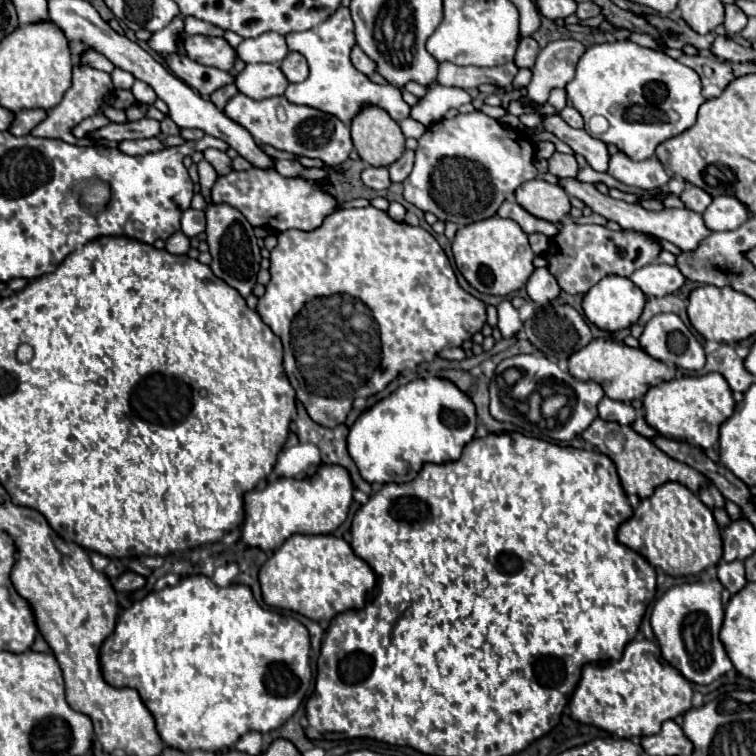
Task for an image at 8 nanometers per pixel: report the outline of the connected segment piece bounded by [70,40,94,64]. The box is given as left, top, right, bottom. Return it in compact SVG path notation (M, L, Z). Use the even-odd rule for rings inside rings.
M78 40L78 42L70 42L70 50L72 50L72 58L74 58L74 62L76 62L76 64L82 64L80 58L82 58L86 52L94 50L94 48L88 46L86 42L80 42L80 40Z

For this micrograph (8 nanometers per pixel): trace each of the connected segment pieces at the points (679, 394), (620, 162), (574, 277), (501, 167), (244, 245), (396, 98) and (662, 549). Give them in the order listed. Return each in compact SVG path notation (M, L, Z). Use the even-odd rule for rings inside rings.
M722 374L687 375L670 382L660 382L644 396L644 418L660 436L684 440L704 450L718 446L718 428L732 412L732 390Z
M616 152L610 158L610 176L620 180L626 186L638 188L638 190L656 190L666 188L668 174L658 158L648 158L642 162L634 162L624 152Z
M566 224L560 228L560 234L550 240L544 256L548 258L548 270L566 294L586 294L604 276L632 276L638 268L652 264L658 252L660 246L642 232L614 232L596 224Z
M482 110L458 114L452 120L436 122L418 140L414 170L404 180L404 200L420 208L422 212L432 212L438 220L454 222L456 226L468 226L472 222L492 218L506 200L506 188L518 188L520 184L538 176L532 154L534 148L530 144L530 138L526 134L520 134L520 130L504 126Z
M208 204L206 206L206 220L208 220L206 236L208 236L210 254L212 254L212 264L210 264L212 272L218 278L222 278L226 284L236 288L244 298L248 298L258 282L256 276L260 272L260 260L262 260L260 246L254 236L254 228L232 206Z
M338 8L326 22L322 22L316 28L294 32L286 36L288 50L300 52L310 66L310 76L300 84L290 84L284 92L284 96L294 104L304 104L318 108L322 112L334 114L344 124L350 124L358 112L366 106L378 106L390 114L392 120L402 122L410 114L410 106L402 100L402 94L394 86L380 86L374 84L368 76L354 70L350 62L350 52L356 46L354 42L354 24L350 18L348 8Z
M666 482L658 486L652 496L644 498L632 518L618 528L618 540L670 576L698 574L708 566L718 564L722 558L720 528L712 516L712 510L678 482Z

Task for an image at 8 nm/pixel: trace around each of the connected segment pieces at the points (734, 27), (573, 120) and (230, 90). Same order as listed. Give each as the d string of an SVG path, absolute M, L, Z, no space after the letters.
M728 4L728 6L726 6L724 28L726 28L728 34L740 34L740 32L744 30L746 22L748 22L748 18L744 16L744 12L742 12L738 6L734 6L734 4Z
M566 106L566 108L560 112L560 116L562 116L562 120L564 120L568 126L578 128L578 130L582 130L582 128L584 128L584 120L582 120L582 116L580 116L580 112L578 112L576 108Z
M226 84L226 86L218 88L216 92L212 92L212 94L210 94L210 100L212 100L220 110L222 110L222 108L224 108L224 104L226 104L234 94L238 94L236 84Z

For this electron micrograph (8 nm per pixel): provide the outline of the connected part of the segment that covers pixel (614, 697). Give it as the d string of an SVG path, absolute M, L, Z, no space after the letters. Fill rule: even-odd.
M632 640L626 646L620 660L586 664L582 670L582 680L570 700L570 712L572 712L574 720L578 720L582 724L594 724L606 732L616 734L618 738L642 738L642 736L658 734L662 722L672 720L690 708L692 708L690 682L662 658L660 648L650 640Z

